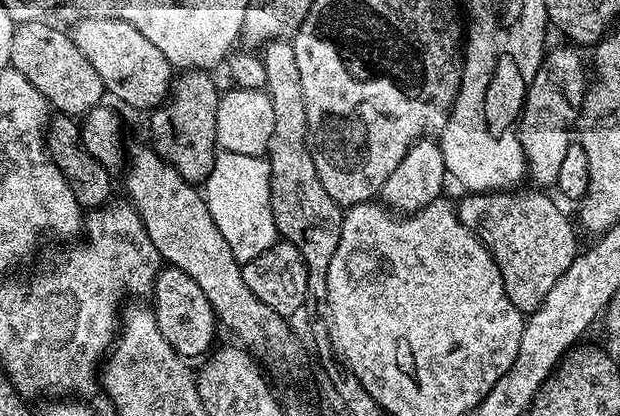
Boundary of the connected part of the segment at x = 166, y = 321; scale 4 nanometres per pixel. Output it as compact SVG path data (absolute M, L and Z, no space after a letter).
M161 267L150 293L150 307L156 316L158 330L162 330L162 338L170 342L170 346L179 356L203 357L213 347L212 342L216 338L216 328L218 329L215 310L189 274L176 267Z

